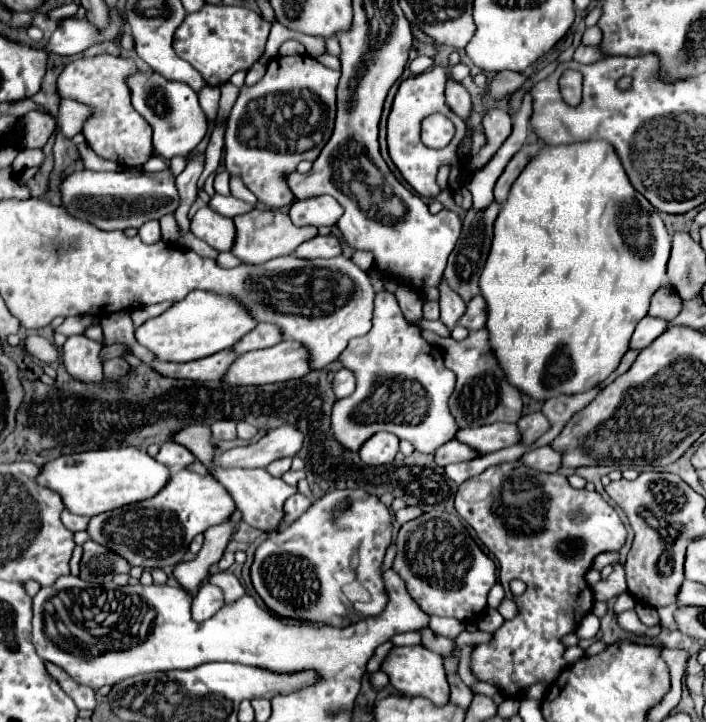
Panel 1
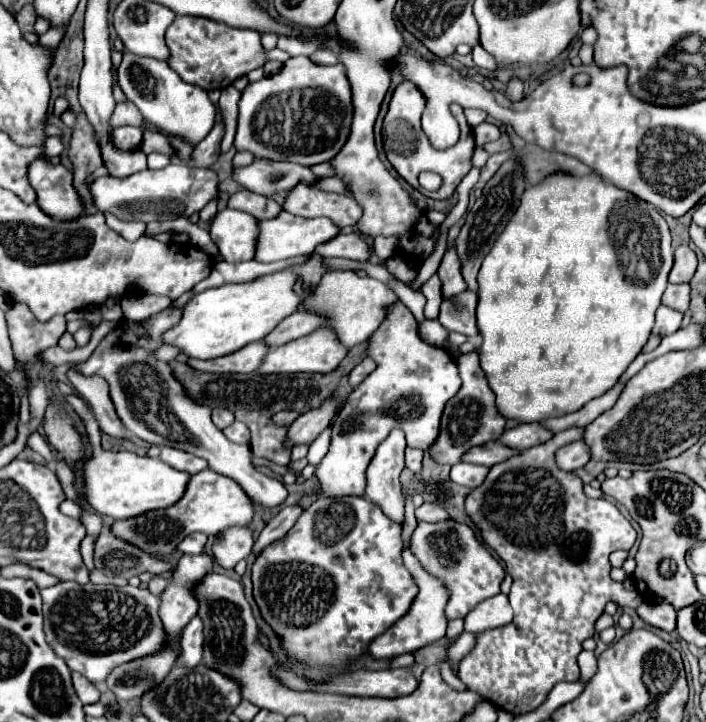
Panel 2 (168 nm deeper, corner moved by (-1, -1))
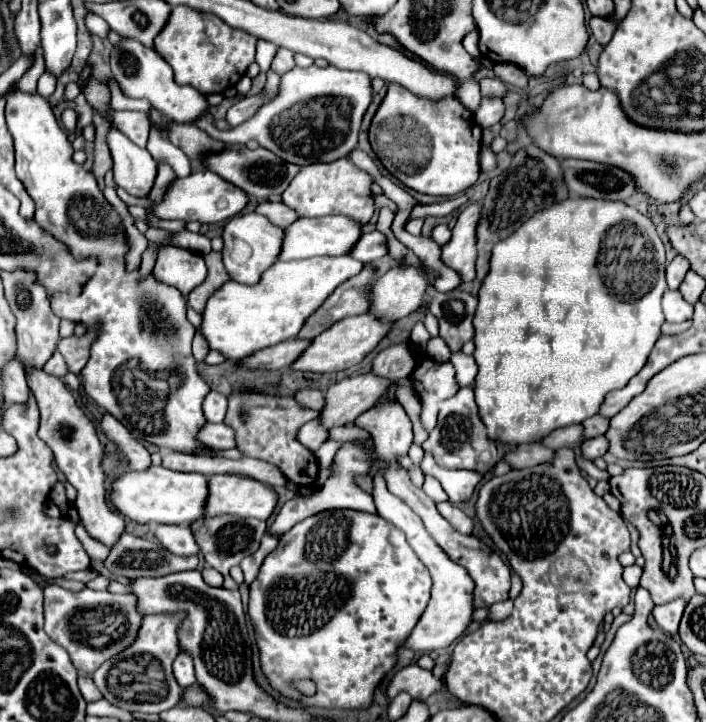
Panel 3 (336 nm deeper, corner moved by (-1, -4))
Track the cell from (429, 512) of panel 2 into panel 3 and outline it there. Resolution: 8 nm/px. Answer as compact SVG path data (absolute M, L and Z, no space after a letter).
M441 502L441 504L437 504L437 510L439 510L439 514L441 514L445 520L449 520L461 534L471 534L471 532L473 532L473 520L471 520L467 514L463 514L457 506L453 506L453 504L449 504L449 502Z

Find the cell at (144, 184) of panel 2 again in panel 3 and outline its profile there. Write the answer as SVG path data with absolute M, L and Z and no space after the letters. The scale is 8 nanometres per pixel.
M211 170L193 172L187 178L179 178L171 184L171 188L165 194L165 200L157 206L153 206L153 212L163 220L197 220L201 224L217 224L233 218L239 214L249 202L249 196L233 186L231 182L223 180Z

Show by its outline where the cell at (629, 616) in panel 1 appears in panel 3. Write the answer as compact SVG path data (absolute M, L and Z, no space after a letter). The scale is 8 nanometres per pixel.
M677 598L677 600L671 600L671 602L667 602L667 604L655 606L655 608L653 608L653 616L655 616L657 624L659 624L665 632L675 634L685 604L687 604L687 602L685 602L683 598Z

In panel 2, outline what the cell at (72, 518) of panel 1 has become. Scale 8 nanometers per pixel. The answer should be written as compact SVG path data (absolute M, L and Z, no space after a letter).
M65 499L59 509L61 509L61 513L65 513L65 515L69 515L73 519L81 519L81 507L71 499Z

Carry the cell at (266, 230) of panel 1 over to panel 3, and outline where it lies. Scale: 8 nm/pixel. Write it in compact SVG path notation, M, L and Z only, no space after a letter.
M323 216L323 218L299 218L285 228L283 250L279 260L301 260L313 256L345 256L351 252L355 242L361 238L361 224L345 216Z

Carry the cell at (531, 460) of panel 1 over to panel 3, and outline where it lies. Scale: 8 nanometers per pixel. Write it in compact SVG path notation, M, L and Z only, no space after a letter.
M597 436L597 438L589 438L587 442L583 442L583 456L589 460L595 460L599 456L607 454L607 436Z

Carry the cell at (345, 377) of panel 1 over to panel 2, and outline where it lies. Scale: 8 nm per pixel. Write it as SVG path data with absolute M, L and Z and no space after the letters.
M363 359L363 361L349 373L349 385L355 389L355 387L357 387L373 369L375 369L373 359Z

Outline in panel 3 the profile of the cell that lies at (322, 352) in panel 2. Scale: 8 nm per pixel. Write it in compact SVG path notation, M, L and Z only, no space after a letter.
M367 312L363 316L343 318L343 320L335 322L331 328L327 328L323 334L313 338L309 348L291 364L291 368L303 370L303 372L339 372L339 370L351 368L377 348L377 344L389 332L391 326L393 326L393 322L385 322L371 312Z

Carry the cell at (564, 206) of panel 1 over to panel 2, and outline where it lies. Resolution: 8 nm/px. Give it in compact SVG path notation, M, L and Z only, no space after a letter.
M555 171L547 175L539 185L527 187L527 191L523 191L519 211L515 211L511 223L507 223L507 227L495 241L493 249L489 251L489 255L483 259L483 265L477 277L477 283L479 283L477 327L483 337L483 343L479 347L479 357L481 357L481 369L487 373L487 381L497 395L499 411L507 419L533 423L547 417L573 413L579 407L583 407L587 401L609 391L617 383L621 373L629 367L629 363L639 355L641 347L647 343L649 333L653 329L655 311L661 305L661 295L667 287L667 275L671 267L673 267L673 247L671 247L667 221L657 211L653 211L653 217L651 217L647 211L647 203L641 201L639 197L615 185L609 185L599 175L573 177L573 175L567 175L565 171Z

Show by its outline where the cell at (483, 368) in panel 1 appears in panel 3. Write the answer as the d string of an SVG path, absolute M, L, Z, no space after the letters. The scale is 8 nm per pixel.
M461 388L453 398L445 400L439 406L437 426L423 442L423 450L431 452L437 464L443 468L467 468L467 470L479 470L481 474L487 474L491 466L499 462L497 446L487 438L485 426L477 414L473 388Z

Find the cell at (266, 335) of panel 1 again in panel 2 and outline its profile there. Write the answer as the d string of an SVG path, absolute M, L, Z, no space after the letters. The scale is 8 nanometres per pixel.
M295 311L293 315L283 319L275 327L275 331L271 331L271 335L267 335L267 339L263 339L263 343L267 343L267 347L279 347L279 345L285 345L293 339L299 339L299 337L303 337L303 335L307 335L323 325L325 325L325 319L321 319L319 315Z

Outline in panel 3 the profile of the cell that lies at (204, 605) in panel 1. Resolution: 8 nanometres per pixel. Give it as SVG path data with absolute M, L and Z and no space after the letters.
M179 654L173 662L173 674L175 674L175 680L177 684L183 688L183 686L193 686L197 680L195 680L195 670L193 670L193 662L191 662L191 656L189 654Z

